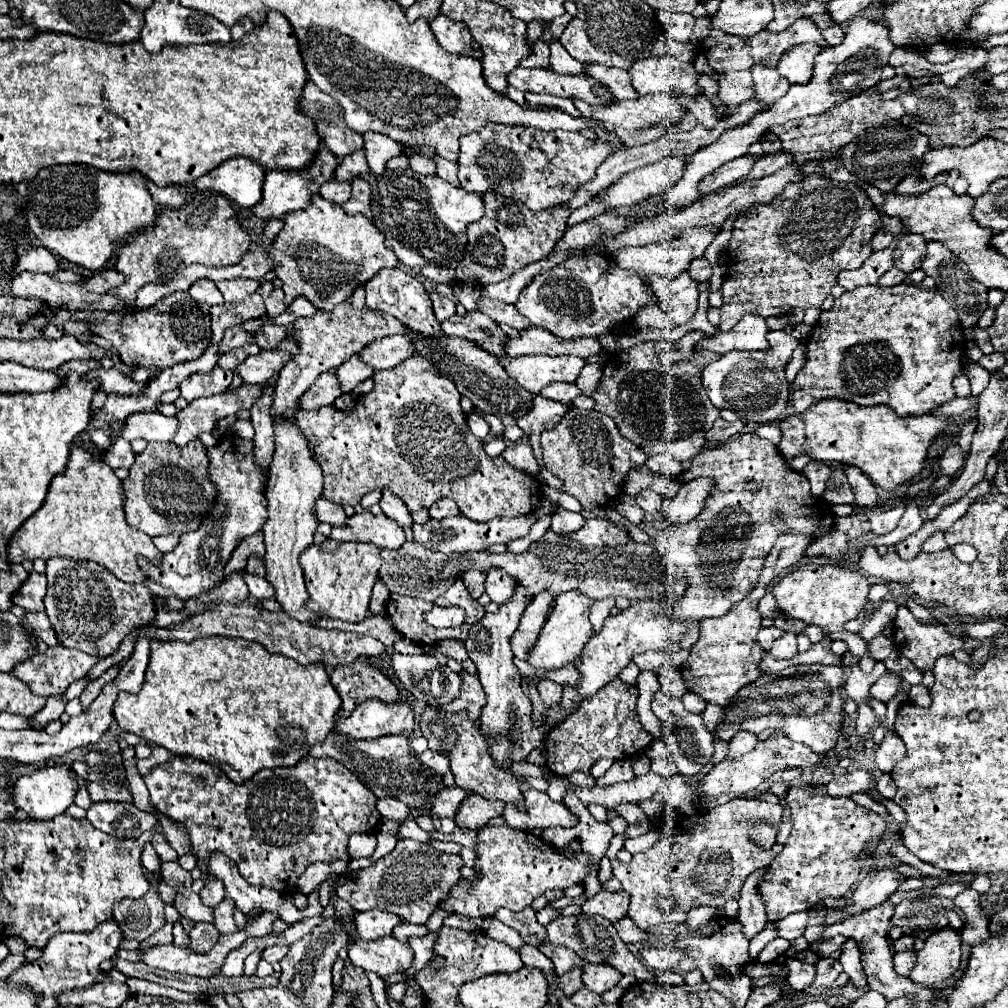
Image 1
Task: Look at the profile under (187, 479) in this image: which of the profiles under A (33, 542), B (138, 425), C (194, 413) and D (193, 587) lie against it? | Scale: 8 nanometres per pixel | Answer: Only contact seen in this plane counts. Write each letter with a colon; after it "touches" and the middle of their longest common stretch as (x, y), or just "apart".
A: touches (125, 514)
B: touches (159, 441)
C: touches (186, 443)
D: touches (215, 496)

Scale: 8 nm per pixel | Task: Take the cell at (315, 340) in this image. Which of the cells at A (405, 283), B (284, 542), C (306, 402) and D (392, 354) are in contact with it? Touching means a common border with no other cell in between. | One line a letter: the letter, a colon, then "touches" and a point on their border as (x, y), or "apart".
A: touches (388, 314)
B: touches (285, 419)
C: touches (312, 383)
D: touches (376, 339)

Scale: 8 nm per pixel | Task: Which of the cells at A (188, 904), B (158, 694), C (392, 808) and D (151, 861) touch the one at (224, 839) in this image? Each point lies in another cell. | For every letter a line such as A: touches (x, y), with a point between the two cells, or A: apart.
A: apart
B: touches (227, 775)
C: touches (377, 809)
D: apart

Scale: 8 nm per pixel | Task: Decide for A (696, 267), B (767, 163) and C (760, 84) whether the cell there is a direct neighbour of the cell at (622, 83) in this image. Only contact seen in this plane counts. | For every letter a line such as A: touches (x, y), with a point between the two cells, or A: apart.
A: apart
B: apart
C: apart

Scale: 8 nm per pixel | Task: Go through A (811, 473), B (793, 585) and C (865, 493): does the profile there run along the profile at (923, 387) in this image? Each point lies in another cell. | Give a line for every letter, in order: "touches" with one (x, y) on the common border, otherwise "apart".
A: apart
B: apart
C: apart

